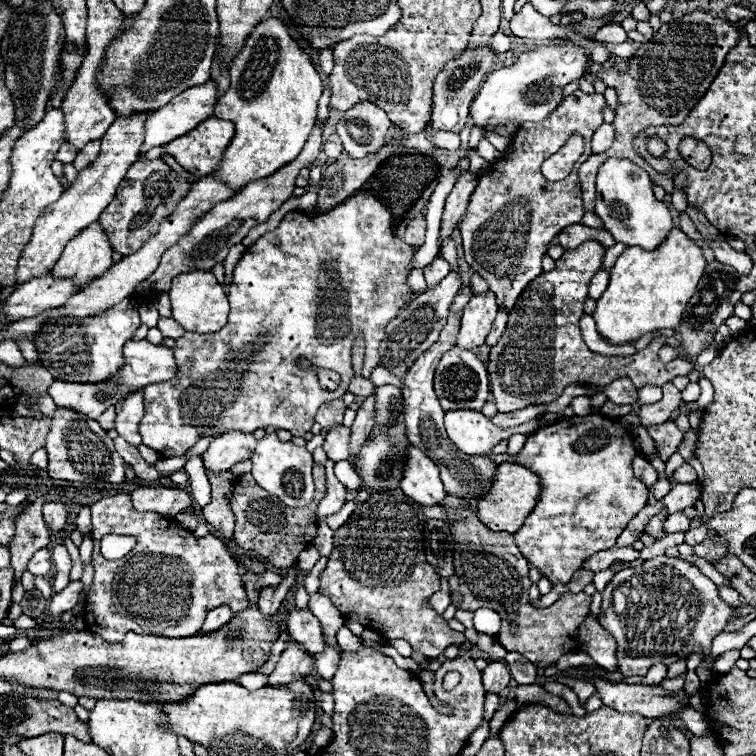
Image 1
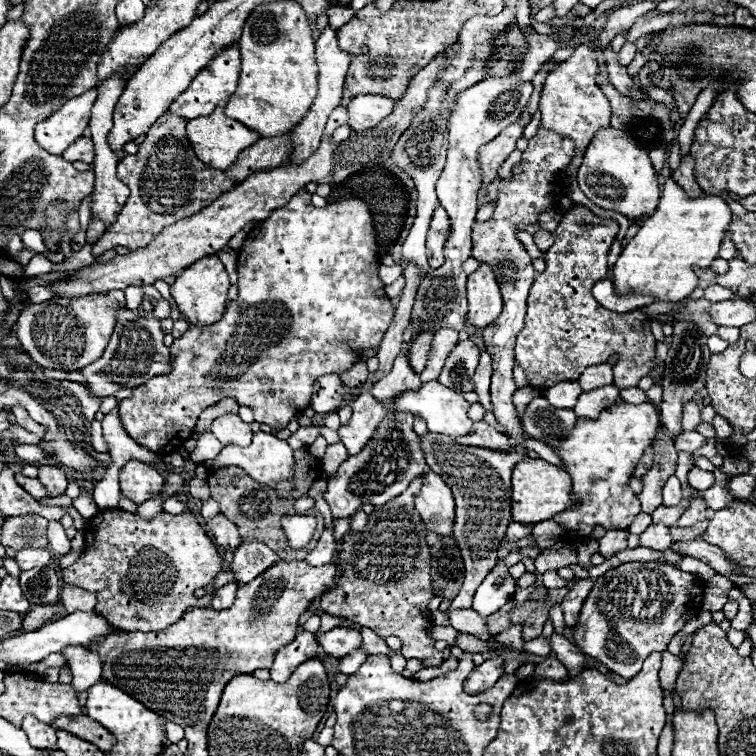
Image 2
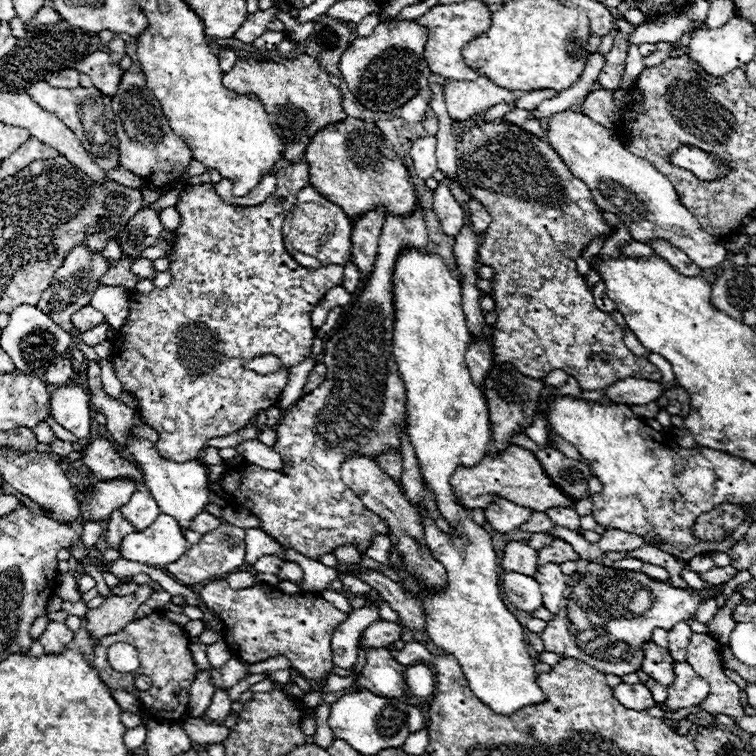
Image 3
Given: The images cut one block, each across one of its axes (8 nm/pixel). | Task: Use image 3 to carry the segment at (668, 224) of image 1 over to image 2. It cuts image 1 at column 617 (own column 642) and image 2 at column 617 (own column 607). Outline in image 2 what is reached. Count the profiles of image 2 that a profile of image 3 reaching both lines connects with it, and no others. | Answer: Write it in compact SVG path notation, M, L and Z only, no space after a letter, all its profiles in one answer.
M612 126L598 130L588 144L584 160L578 168L578 186L594 204L604 210L622 212L628 220L646 218L658 206L660 198L656 172L648 152L634 138L630 138L628 132Z

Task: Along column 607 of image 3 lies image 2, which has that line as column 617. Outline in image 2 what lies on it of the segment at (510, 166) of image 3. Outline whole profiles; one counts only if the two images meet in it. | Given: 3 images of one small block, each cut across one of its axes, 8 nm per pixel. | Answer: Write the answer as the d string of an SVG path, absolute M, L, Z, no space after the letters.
M576 204L570 212L566 212L558 224L558 228L552 232L554 244L546 252L546 270L536 276L530 296L528 296L528 310L522 332L516 336L514 352L516 362L526 370L526 378L530 386L536 388L550 388L564 380L578 380L586 366L594 364L612 364L614 370L614 386L618 388L632 388L638 386L640 378L650 372L654 366L654 346L656 340L650 332L648 316L638 308L630 312L612 312L604 306L600 306L592 296L592 286L606 278L606 258L608 250L618 234L618 222L594 216L590 208L584 204Z

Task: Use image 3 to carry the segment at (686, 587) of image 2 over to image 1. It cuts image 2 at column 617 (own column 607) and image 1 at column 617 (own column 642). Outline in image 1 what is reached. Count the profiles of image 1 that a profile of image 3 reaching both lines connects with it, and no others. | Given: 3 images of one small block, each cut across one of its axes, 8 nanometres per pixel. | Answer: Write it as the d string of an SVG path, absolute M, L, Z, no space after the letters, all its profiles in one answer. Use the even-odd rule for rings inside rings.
M656 556L638 568L620 570L606 586L602 598L598 622L618 642L616 658L624 676L646 676L654 664L670 666L680 658L690 658L694 652L702 652L704 660L708 660L712 640L724 632L734 616L734 608L718 596L718 586L710 578L694 564L668 556ZM616 590L626 598L624 612L616 612L614 608Z

